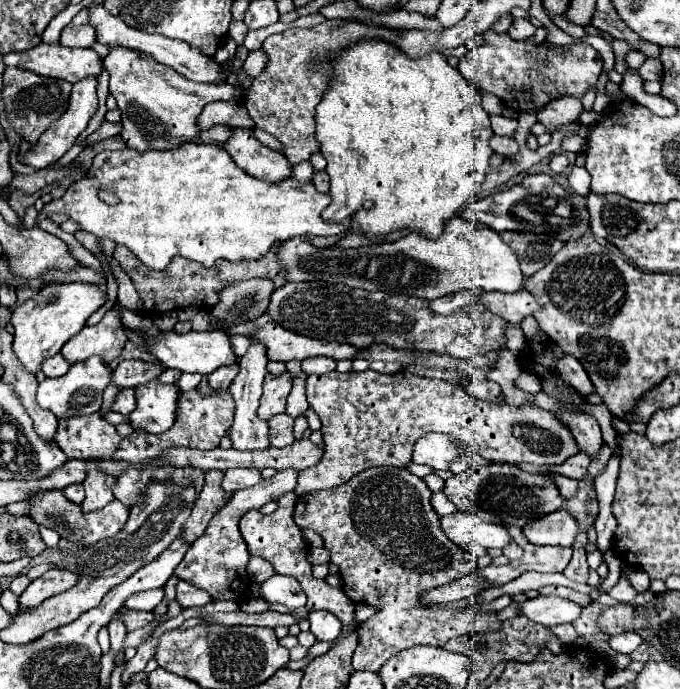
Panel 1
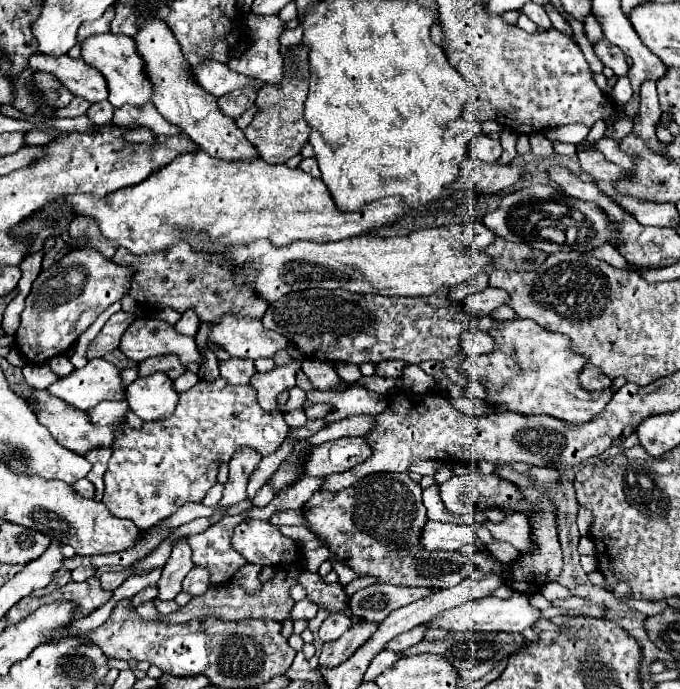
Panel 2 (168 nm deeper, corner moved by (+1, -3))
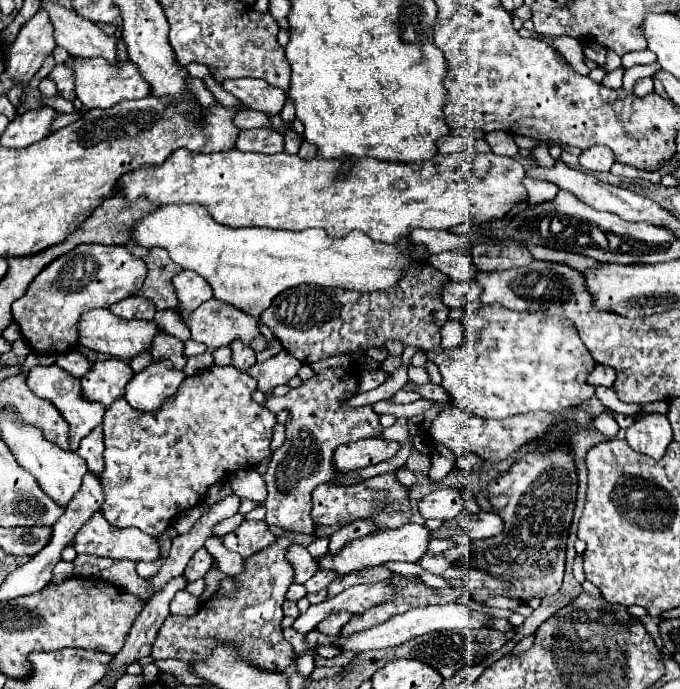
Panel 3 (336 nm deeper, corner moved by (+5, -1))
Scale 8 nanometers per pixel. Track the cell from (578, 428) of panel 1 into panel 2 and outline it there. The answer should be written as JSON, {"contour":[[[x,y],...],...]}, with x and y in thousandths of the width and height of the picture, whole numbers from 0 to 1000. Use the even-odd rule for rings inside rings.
{"contour":[[[756,460],[750,466],[726,466],[718,486],[729,504],[718,515],[679,524],[676,538],[685,541],[688,559],[697,553],[715,565],[712,582],[732,597],[756,597],[768,602],[812,602],[835,614],[859,614],[888,597],[900,567],[862,567],[850,556],[850,544],[862,533],[862,521],[838,509],[838,492],[824,483],[791,475],[782,463]]]}

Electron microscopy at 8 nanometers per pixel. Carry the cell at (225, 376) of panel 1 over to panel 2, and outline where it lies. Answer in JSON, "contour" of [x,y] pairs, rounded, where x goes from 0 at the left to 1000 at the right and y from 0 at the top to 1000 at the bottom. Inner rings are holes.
{"contour":[[[344,518],[335,524],[324,524],[324,547],[335,550],[335,556],[362,559],[374,541],[376,541],[374,524],[368,524],[368,521]]]}

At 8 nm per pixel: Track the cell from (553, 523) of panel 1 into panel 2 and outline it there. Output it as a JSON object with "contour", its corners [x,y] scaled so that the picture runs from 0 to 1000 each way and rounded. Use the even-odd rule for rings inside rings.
{"contour":[[[753,745],[744,747],[738,759],[712,759],[715,768],[724,774],[726,782],[753,788],[762,800],[779,800],[782,797],[782,779],[779,779],[779,762],[776,750],[771,745]]]}

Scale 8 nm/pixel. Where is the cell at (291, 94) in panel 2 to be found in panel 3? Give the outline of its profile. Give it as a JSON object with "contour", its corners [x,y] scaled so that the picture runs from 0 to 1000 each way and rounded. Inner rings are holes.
{"contour":[[[382,184],[382,187],[359,187],[350,193],[347,202],[347,213],[353,219],[374,219],[374,222],[415,222],[418,219],[418,196],[394,187],[394,184]]]}

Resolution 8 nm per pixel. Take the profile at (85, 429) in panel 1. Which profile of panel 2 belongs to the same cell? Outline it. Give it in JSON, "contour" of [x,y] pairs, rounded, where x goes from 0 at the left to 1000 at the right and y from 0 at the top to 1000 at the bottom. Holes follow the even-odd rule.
{"contour":[[[15,559],[15,565],[32,576],[35,582],[44,582],[44,573],[50,573],[50,579],[56,579],[56,585],[62,585],[62,591],[47,591],[47,597],[53,599],[59,617],[65,617],[76,634],[100,655],[109,655],[109,657],[118,657],[124,660],[126,655],[138,652],[138,649],[162,649],[165,640],[168,640],[168,628],[162,620],[141,620],[132,614],[129,602],[124,597],[115,597],[103,588],[97,588],[91,579],[74,573],[71,567],[47,567],[41,559]]]}

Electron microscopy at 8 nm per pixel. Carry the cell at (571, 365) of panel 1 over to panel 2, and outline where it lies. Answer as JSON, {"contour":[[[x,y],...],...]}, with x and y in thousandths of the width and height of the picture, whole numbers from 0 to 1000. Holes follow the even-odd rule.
{"contour":[[[862,530],[862,536],[853,541],[853,559],[865,567],[885,567],[900,559],[900,550],[891,550],[891,544],[879,538],[879,533]]]}

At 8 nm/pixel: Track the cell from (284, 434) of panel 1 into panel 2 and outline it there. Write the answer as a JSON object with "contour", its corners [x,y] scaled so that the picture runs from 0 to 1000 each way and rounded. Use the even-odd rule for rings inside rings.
{"contour":[[[318,547],[315,553],[294,550],[282,565],[265,570],[259,597],[247,608],[209,614],[209,620],[203,623],[191,620],[185,611],[168,614],[165,620],[171,634],[168,634],[165,663],[153,687],[156,710],[150,730],[159,736],[165,747],[197,756],[197,762],[209,771],[218,771],[221,765],[232,762],[276,727],[294,730],[306,716],[306,710],[318,701],[321,675],[335,672],[350,652],[368,649],[376,652],[385,663],[391,663],[415,646],[424,628],[424,617],[418,611],[415,597],[385,597],[385,591],[376,582],[374,562],[338,559],[332,556],[332,550],[324,547]]]}

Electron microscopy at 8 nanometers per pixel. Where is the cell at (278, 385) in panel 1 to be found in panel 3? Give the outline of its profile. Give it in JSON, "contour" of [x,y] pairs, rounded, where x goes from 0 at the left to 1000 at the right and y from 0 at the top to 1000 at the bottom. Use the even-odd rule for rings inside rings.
{"contour":[[[415,507],[409,515],[397,518],[394,524],[376,527],[374,533],[368,533],[365,544],[371,544],[379,553],[379,565],[394,573],[400,570],[403,562],[421,559],[429,547],[435,547],[441,533],[444,527]]]}

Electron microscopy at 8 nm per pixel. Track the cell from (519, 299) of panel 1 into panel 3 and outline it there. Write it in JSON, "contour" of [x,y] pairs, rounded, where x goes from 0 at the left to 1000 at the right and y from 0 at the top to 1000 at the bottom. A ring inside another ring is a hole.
{"contour":[[[697,405],[691,408],[662,408],[650,419],[650,437],[662,448],[685,446],[685,440],[700,437],[709,428],[709,419],[700,414]]]}

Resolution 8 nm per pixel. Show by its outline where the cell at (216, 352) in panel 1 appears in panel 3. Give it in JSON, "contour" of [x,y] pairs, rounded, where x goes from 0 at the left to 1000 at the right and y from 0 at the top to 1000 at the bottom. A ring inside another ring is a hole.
{"contour":[[[138,448],[138,451],[129,451],[121,457],[115,498],[129,507],[138,507],[144,512],[165,515],[171,521],[194,521],[212,509],[221,509],[226,489],[235,483],[238,480],[226,466],[206,466],[206,463],[182,466],[171,457],[165,457],[159,448]]]}

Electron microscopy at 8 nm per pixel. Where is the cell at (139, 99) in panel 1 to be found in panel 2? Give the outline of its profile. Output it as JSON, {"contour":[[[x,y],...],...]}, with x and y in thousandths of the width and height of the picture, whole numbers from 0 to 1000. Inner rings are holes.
{"contour":[[[168,48],[135,51],[118,62],[118,71],[121,71],[121,86],[126,91],[132,91],[135,97],[141,97],[156,112],[159,129],[162,129],[159,147],[165,152],[171,152],[171,155],[179,155],[179,152],[209,155],[212,149],[221,147],[224,126],[221,126],[221,118],[215,115],[212,91],[200,77],[200,65],[197,65],[194,54],[168,51]]]}

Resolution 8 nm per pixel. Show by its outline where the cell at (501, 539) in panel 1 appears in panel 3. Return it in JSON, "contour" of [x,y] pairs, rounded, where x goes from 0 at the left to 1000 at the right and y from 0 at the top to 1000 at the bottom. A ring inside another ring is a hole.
{"contour":[[[600,759],[600,762],[591,762],[588,768],[576,768],[576,771],[556,771],[556,774],[547,774],[547,776],[538,776],[538,779],[529,779],[529,782],[512,788],[497,806],[479,806],[479,808],[468,811],[468,820],[471,820],[471,826],[491,826],[497,832],[497,837],[503,837],[518,829],[529,829],[535,823],[562,820],[568,814],[612,817],[621,806],[626,806],[632,776],[635,774],[626,762],[612,762],[612,759]]]}

